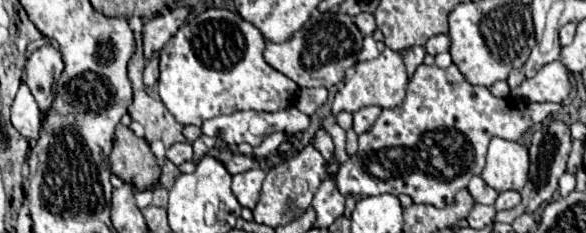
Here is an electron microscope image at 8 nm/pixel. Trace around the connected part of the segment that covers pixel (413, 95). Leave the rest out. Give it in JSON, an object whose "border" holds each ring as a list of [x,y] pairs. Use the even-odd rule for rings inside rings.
{"border":[[[421,64],[409,80],[407,96],[403,104],[391,110],[383,110],[373,128],[359,136],[357,154],[341,164],[339,172],[333,176],[335,186],[343,196],[379,196],[379,194],[407,194],[415,204],[431,204],[435,208],[443,208],[453,202],[455,194],[469,184],[469,180],[483,172],[487,146],[493,136],[505,136],[507,140],[519,140],[531,128],[543,124],[553,112],[557,112],[562,104],[521,102],[513,98],[495,98],[485,86],[471,86],[459,68],[453,64],[447,70],[439,66]]]}

